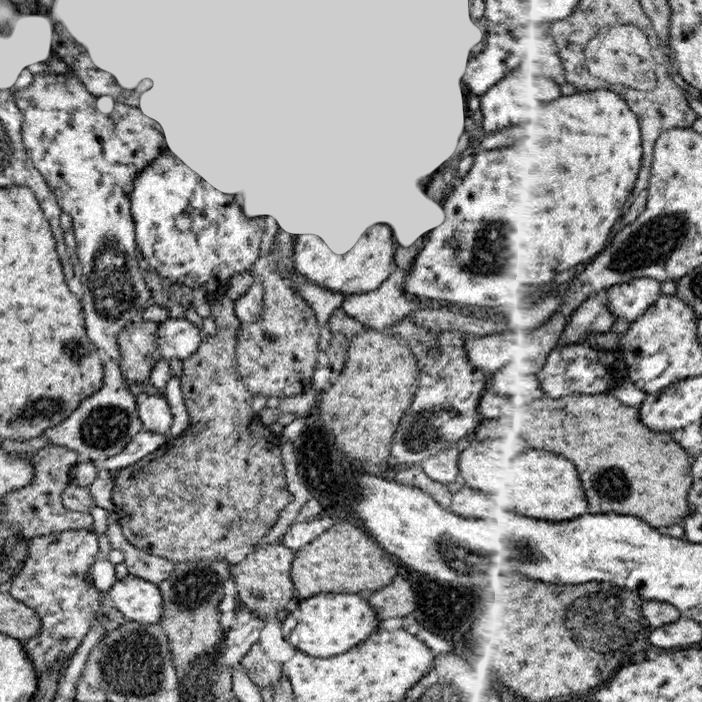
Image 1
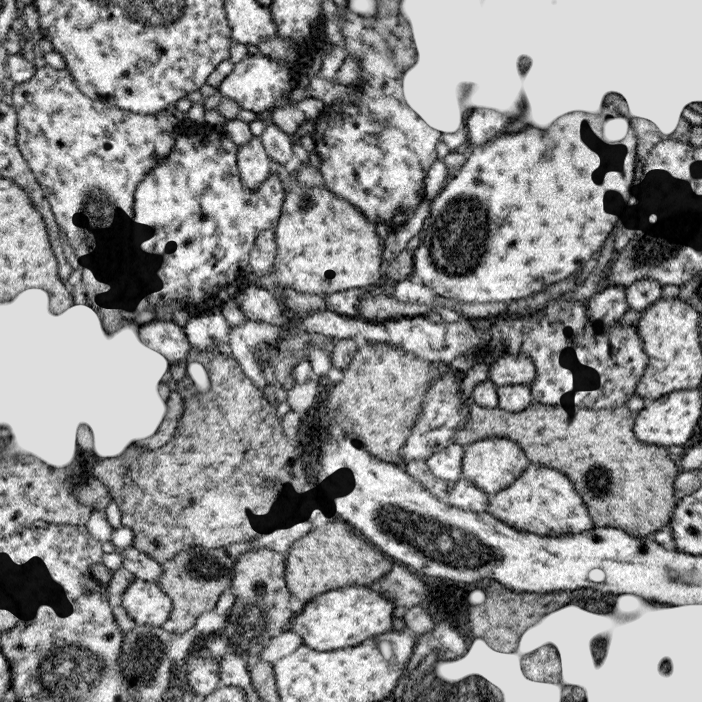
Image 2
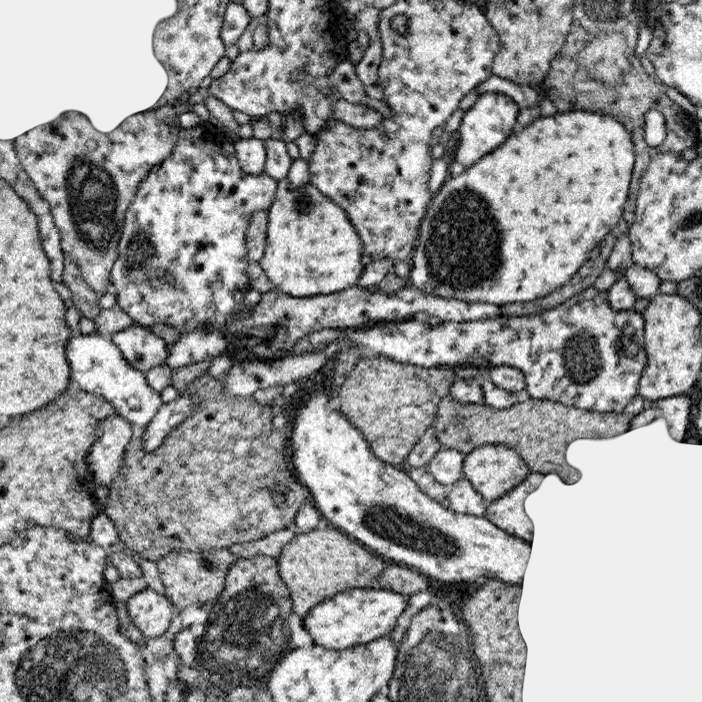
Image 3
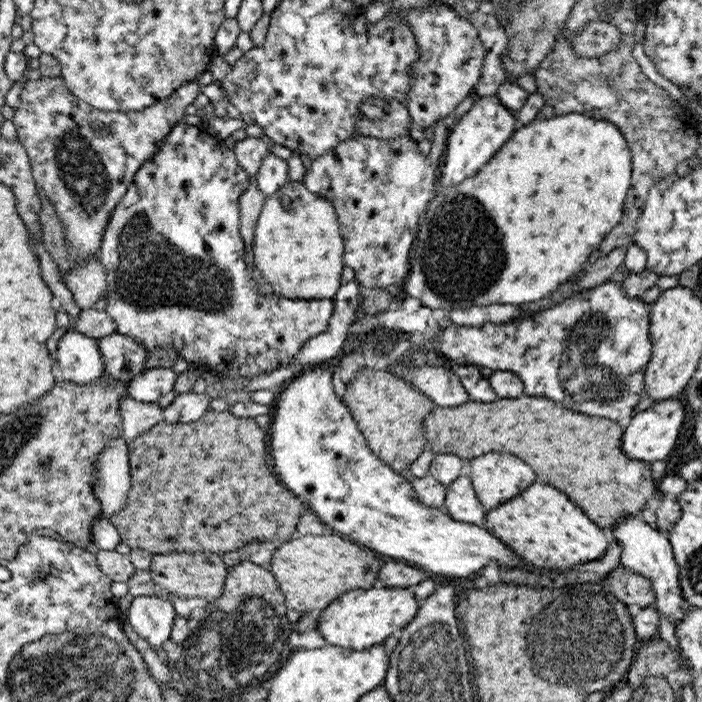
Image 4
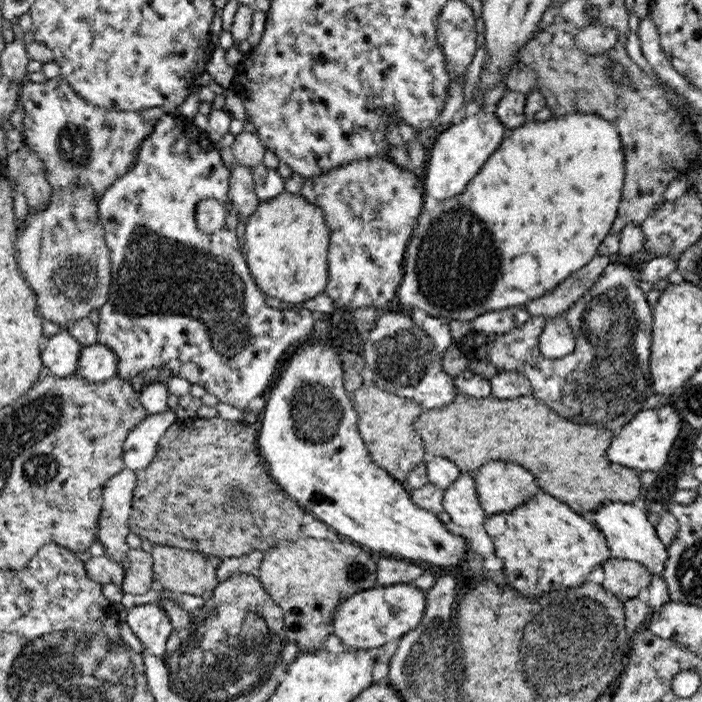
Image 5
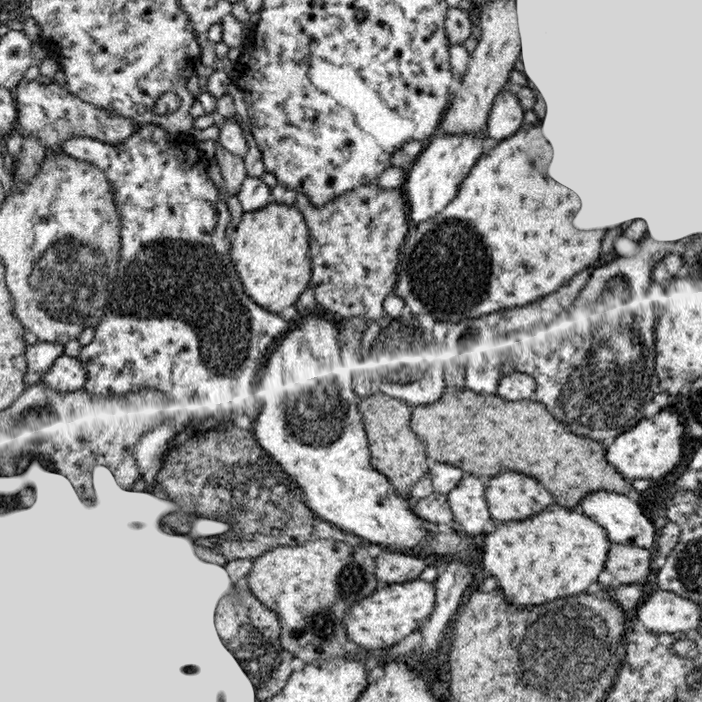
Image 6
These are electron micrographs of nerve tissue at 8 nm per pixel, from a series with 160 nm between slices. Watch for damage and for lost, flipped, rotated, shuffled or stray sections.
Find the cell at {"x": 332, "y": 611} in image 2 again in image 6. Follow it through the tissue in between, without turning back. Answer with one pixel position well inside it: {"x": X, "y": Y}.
{"x": 395, "y": 613}

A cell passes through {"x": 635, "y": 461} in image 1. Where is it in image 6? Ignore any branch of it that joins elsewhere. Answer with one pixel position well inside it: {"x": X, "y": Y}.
{"x": 484, "y": 435}

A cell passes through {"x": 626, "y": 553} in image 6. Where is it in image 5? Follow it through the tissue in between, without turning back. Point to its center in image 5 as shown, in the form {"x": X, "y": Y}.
{"x": 624, "y": 578}

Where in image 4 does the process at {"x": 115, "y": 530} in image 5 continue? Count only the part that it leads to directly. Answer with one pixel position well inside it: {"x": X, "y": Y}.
{"x": 113, "y": 483}

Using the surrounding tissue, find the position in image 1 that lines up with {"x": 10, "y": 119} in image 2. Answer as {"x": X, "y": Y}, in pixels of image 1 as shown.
{"x": 9, "y": 126}

